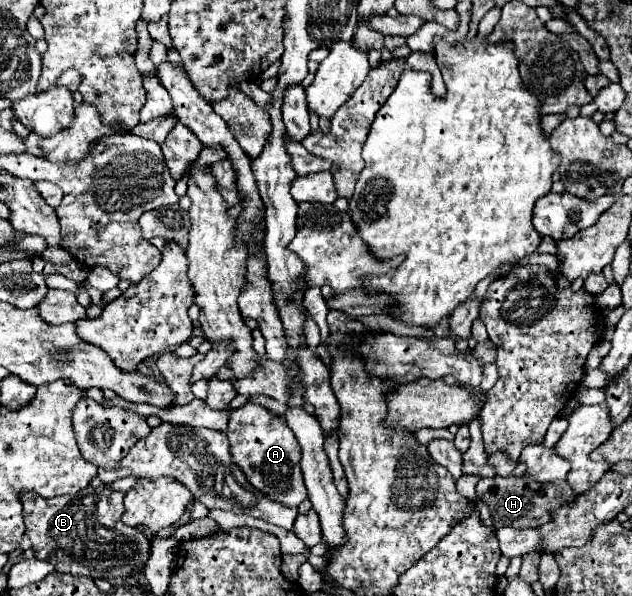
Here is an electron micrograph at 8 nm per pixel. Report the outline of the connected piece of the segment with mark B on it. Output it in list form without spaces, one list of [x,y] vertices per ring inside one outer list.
[[[87,487],[75,497],[39,497],[37,493],[23,493],[25,535],[33,543],[37,559],[49,561],[57,573],[93,579],[119,579],[133,575],[149,559],[151,541],[137,529],[123,525],[123,493],[109,487]]]

